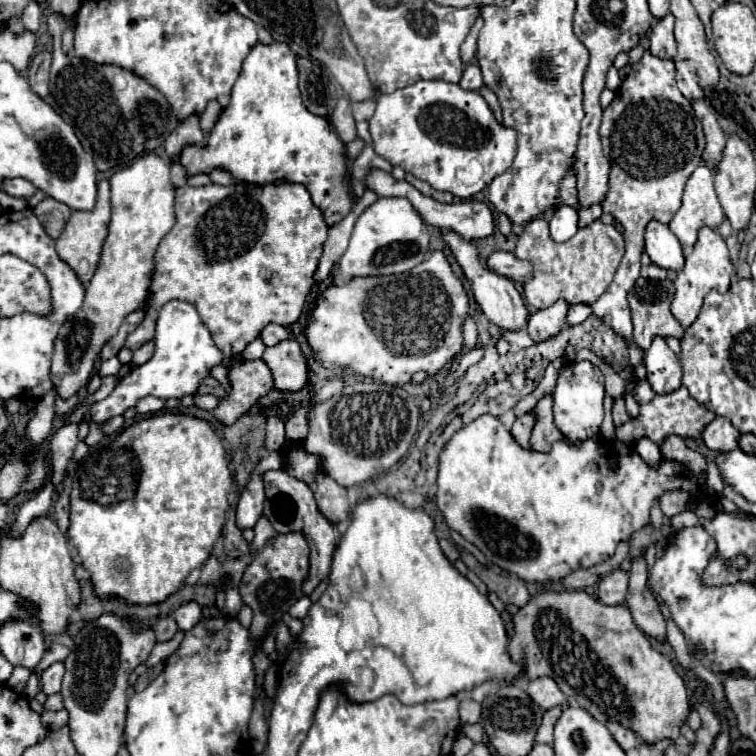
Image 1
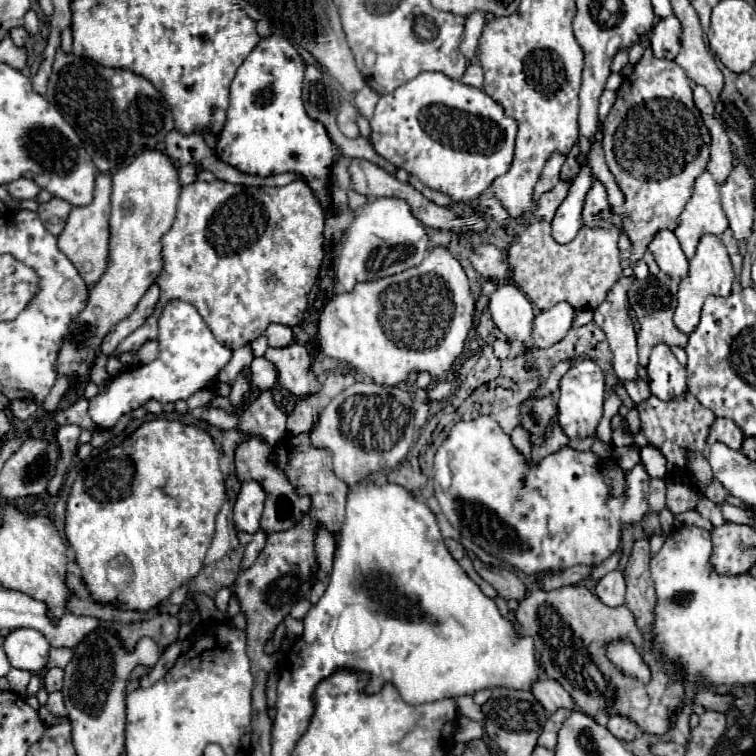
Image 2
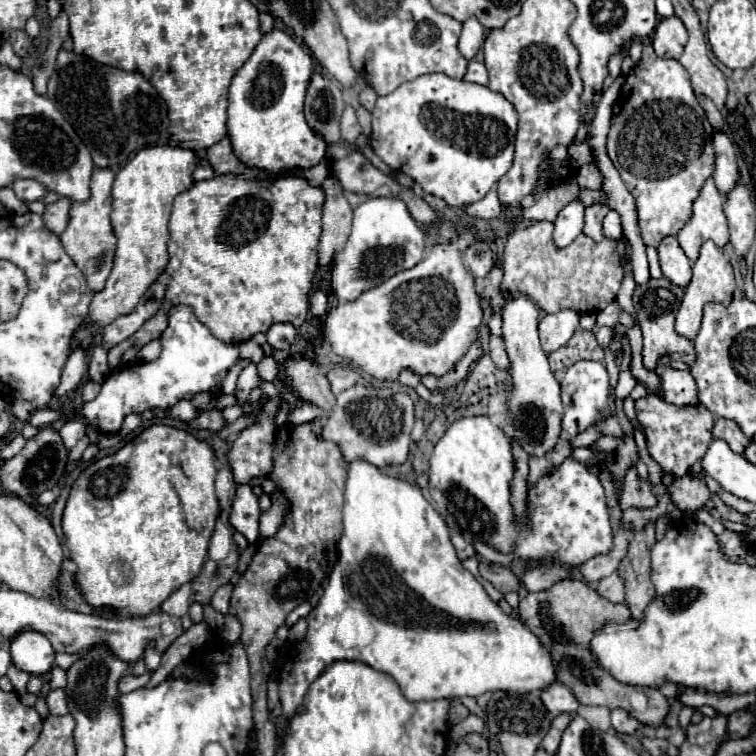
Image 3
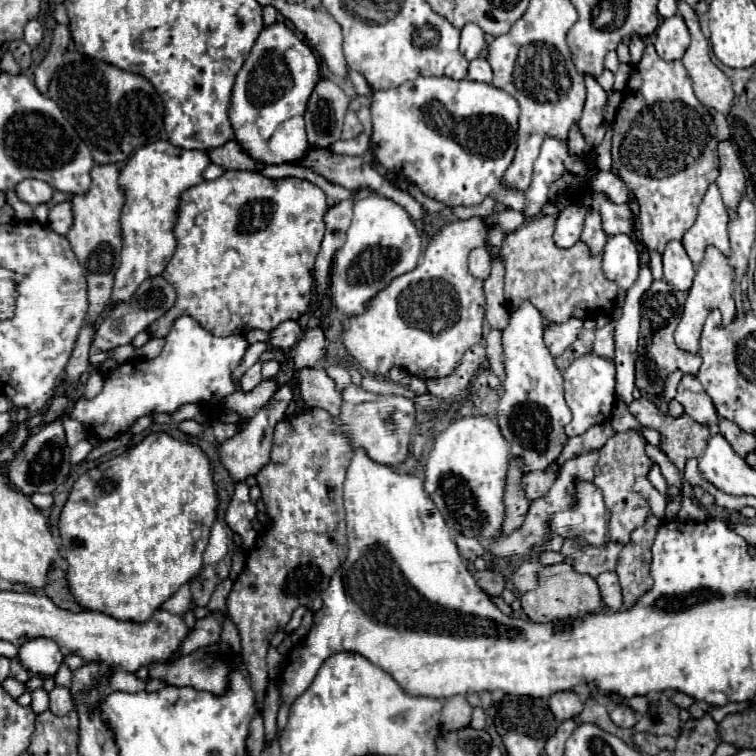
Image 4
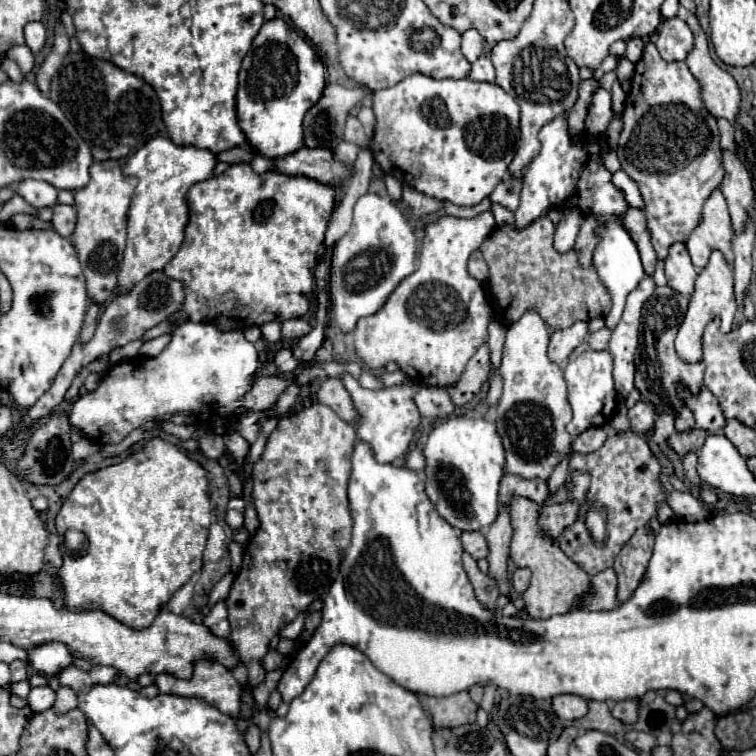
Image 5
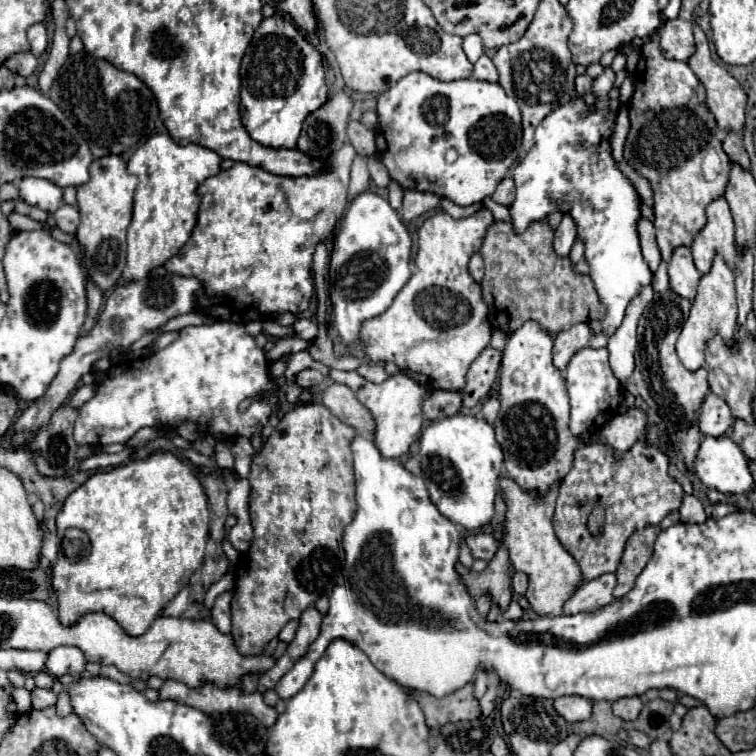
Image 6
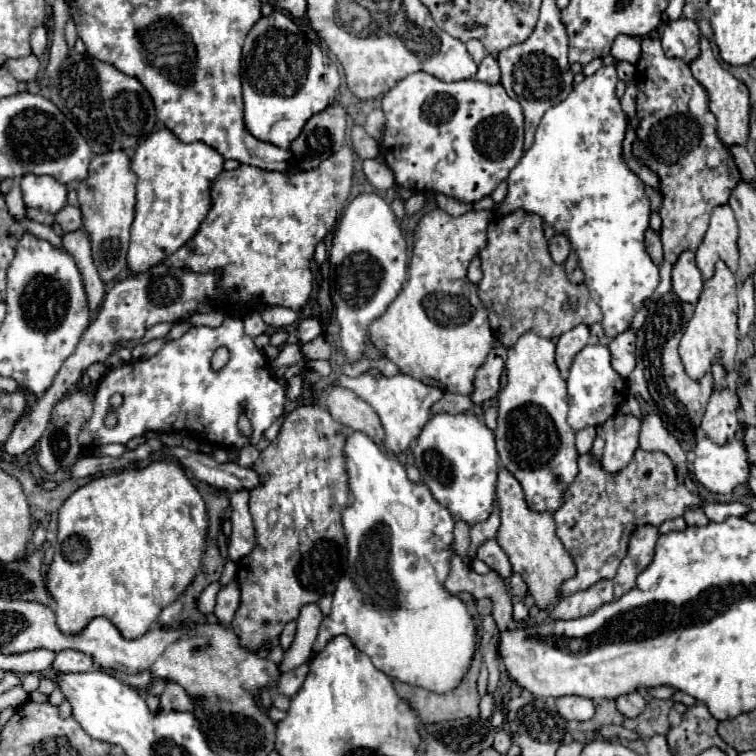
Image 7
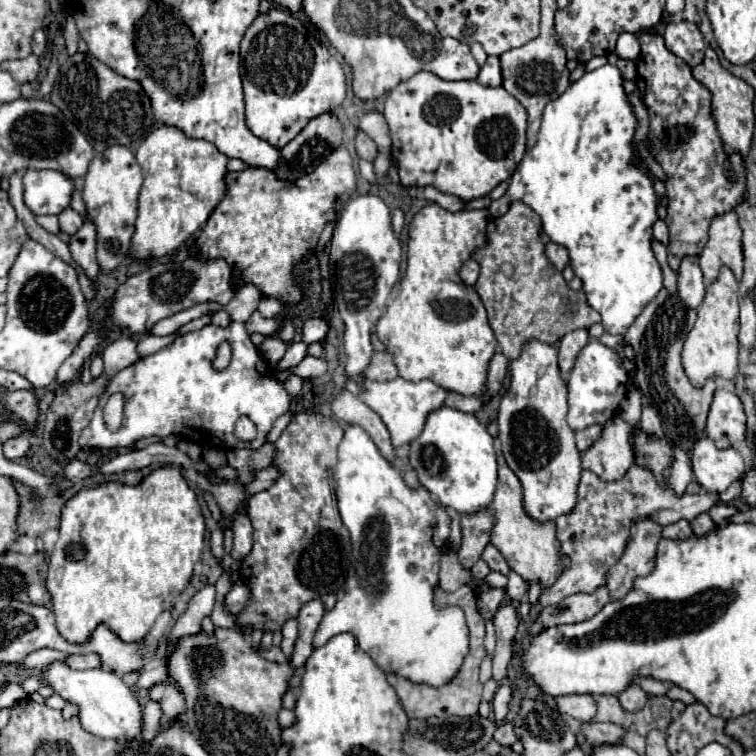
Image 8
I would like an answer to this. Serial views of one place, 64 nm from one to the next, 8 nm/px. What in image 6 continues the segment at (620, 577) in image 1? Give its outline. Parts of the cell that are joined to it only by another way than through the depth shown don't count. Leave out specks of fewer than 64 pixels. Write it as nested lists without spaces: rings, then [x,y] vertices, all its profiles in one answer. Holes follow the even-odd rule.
[[[602,574],[592,582],[582,584],[572,598],[564,604],[564,614],[578,614],[578,612],[594,612],[606,604],[614,602],[612,590],[616,586],[614,574]]]

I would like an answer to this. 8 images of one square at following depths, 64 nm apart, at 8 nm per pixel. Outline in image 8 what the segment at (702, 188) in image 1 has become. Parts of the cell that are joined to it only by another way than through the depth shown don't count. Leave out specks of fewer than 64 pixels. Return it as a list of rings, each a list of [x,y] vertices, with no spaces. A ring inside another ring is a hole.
[[[730,210],[716,216],[708,228],[708,242],[698,256],[700,268],[704,272],[704,282],[716,280],[720,266],[728,266],[734,276],[742,278],[742,230],[738,226],[738,216]]]

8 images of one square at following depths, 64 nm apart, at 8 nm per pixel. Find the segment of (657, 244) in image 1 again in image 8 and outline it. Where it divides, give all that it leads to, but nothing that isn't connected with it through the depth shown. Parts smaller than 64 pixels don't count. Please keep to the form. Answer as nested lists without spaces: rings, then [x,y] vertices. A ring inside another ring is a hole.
[[[684,258],[684,262],[680,264],[678,270],[678,296],[680,300],[690,306],[690,308],[698,308],[700,302],[704,300],[704,278],[702,278],[702,270],[698,266],[698,258]]]

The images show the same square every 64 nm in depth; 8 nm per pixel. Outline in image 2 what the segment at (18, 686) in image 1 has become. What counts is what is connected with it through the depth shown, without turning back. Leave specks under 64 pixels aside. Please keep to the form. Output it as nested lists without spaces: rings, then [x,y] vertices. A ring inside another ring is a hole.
[[[12,668],[12,670],[8,672],[8,676],[6,676],[6,678],[8,678],[8,684],[10,684],[10,690],[12,690],[12,692],[16,692],[16,694],[20,694],[20,696],[24,696],[30,676],[32,676],[32,674],[30,674],[28,670]]]

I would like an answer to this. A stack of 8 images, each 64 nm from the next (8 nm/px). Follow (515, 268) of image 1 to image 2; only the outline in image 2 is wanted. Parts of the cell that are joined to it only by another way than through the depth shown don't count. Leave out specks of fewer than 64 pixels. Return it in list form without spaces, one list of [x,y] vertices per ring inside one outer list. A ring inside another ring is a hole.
[[[482,244],[482,246],[474,248],[470,252],[470,262],[482,278],[506,280],[512,276],[512,266],[510,266],[506,254],[502,254],[502,250],[498,250],[496,246],[490,246],[490,244]]]

